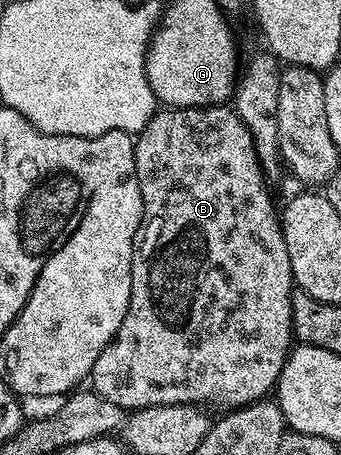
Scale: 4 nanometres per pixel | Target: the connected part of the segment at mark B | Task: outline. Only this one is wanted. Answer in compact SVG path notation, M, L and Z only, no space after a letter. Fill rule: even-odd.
M211 104L197 108L162 108L155 113L151 122L139 130L134 143L136 156L136 180L140 184L142 197L142 223L138 226L138 235L134 238L132 256L132 296L124 324L116 336L100 352L100 360L92 368L89 385L104 400L112 400L123 412L143 410L149 406L175 406L176 404L207 404L219 398L222 402L231 402L231 407L248 406L252 402L263 401L266 394L278 385L278 377L290 355L295 341L292 324L292 296L295 292L294 273L288 260L288 244L282 235L280 214L274 211L274 202L270 199L268 179L262 172L262 165L256 156L256 148L248 128L240 116L229 105Z

